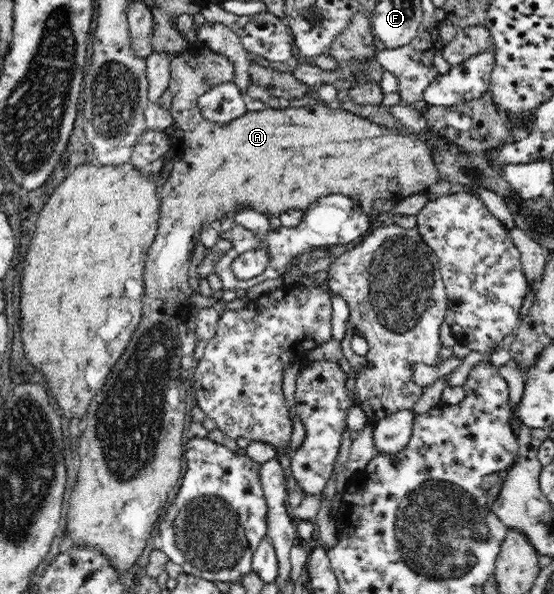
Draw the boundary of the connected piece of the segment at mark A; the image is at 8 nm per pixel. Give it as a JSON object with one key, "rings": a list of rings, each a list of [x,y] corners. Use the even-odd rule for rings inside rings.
{"rings":[[[198,43],[196,45],[189,45],[186,47],[186,50],[177,54],[171,59],[171,68],[170,68],[170,81],[169,81],[169,91],[173,93],[173,102],[171,104],[170,113],[173,117],[174,124],[171,127],[170,133],[170,146],[169,146],[169,155],[168,159],[173,162],[173,168],[168,178],[165,180],[162,189],[159,192],[159,197],[161,199],[161,206],[159,206],[159,228],[157,228],[157,235],[155,241],[149,246],[148,255],[145,263],[144,270],[144,309],[143,316],[140,320],[140,323],[135,329],[135,334],[133,334],[133,342],[129,342],[125,354],[119,358],[117,366],[113,366],[111,374],[109,374],[109,380],[105,382],[103,390],[97,392],[97,396],[93,398],[91,406],[89,406],[89,412],[87,412],[87,426],[79,438],[79,458],[81,458],[81,468],[79,468],[79,476],[77,476],[77,484],[71,492],[71,500],[69,500],[69,508],[66,512],[66,532],[69,530],[69,534],[74,536],[72,538],[72,544],[77,545],[87,545],[91,547],[97,547],[97,550],[103,553],[103,556],[109,559],[110,564],[114,567],[118,574],[128,571],[130,568],[137,563],[137,558],[143,552],[147,540],[151,534],[151,528],[153,524],[160,520],[160,516],[165,510],[165,504],[167,502],[169,492],[171,488],[179,482],[181,478],[181,471],[183,471],[183,428],[185,428],[185,402],[181,400],[177,406],[173,406],[169,400],[167,400],[167,392],[177,386],[177,382],[153,382],[153,380],[179,380],[180,376],[185,375],[181,368],[181,339],[180,339],[180,325],[186,321],[190,316],[191,311],[191,296],[193,291],[189,285],[189,277],[191,276],[190,270],[193,268],[193,262],[191,261],[191,254],[193,254],[193,248],[197,242],[200,242],[200,232],[203,228],[203,224],[214,224],[218,225],[218,220],[223,220],[223,218],[233,217],[233,214],[242,208],[243,206],[251,206],[253,210],[264,214],[266,217],[269,216],[280,216],[281,212],[285,210],[301,210],[305,211],[313,202],[317,202],[321,197],[329,194],[344,194],[345,196],[352,198],[367,214],[373,210],[373,202],[375,200],[383,200],[383,198],[389,198],[394,201],[400,200],[403,197],[411,196],[412,194],[426,193],[427,187],[431,184],[435,184],[442,180],[440,177],[440,172],[434,163],[434,158],[432,154],[436,151],[437,147],[447,147],[455,145],[458,152],[475,152],[480,154],[485,154],[488,151],[493,149],[499,149],[503,145],[514,142],[517,140],[515,138],[515,132],[519,132],[518,139],[523,135],[526,135],[532,129],[535,120],[535,112],[533,112],[533,118],[527,122],[527,124],[521,124],[521,126],[516,126],[512,124],[512,118],[509,118],[506,115],[504,110],[497,109],[495,103],[493,103],[493,95],[491,95],[491,90],[489,90],[482,98],[478,100],[473,100],[470,102],[462,103],[461,105],[454,105],[451,107],[439,107],[439,106],[427,106],[428,108],[422,112],[425,121],[427,121],[427,128],[425,132],[414,132],[409,127],[403,130],[397,130],[396,128],[387,128],[386,126],[379,126],[376,122],[371,122],[367,118],[357,116],[351,111],[346,111],[345,109],[333,109],[332,107],[325,106],[319,102],[313,102],[310,106],[303,108],[285,108],[285,109],[271,109],[268,106],[260,111],[247,111],[245,114],[242,114],[239,118],[236,118],[234,121],[228,122],[227,124],[223,123],[214,123],[207,120],[202,114],[201,109],[198,108],[198,98],[209,92],[211,88],[214,88],[216,85],[221,83],[227,83],[233,81],[234,72],[236,69],[233,66],[233,63],[225,56],[215,52],[206,46]],[[449,114],[461,114],[461,116],[469,116],[469,129],[468,130],[459,130],[455,128],[453,124],[449,124],[447,116]]]}

